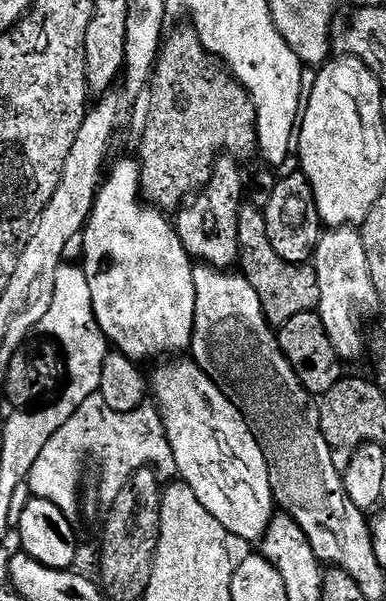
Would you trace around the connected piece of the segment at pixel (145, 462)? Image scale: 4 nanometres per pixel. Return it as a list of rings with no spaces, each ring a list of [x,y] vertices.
[[[99,395],[86,399],[70,419],[66,419],[66,427],[46,443],[46,447],[39,453],[34,467],[30,467],[30,475],[26,486],[27,492],[32,497],[42,500],[49,500],[54,503],[58,510],[71,519],[78,518],[80,513],[80,476],[84,473],[84,468],[88,465],[88,460],[93,457],[96,465],[100,468],[100,497],[104,500],[105,506],[114,503],[118,499],[118,491],[126,487],[126,483],[139,469],[153,468],[156,474],[160,476],[161,482],[168,483],[177,476],[176,464],[174,463],[174,451],[168,442],[168,435],[164,420],[160,418],[159,408],[155,404],[145,403],[129,413],[119,413],[110,411],[106,403]]]

